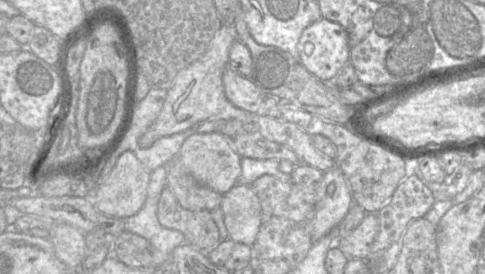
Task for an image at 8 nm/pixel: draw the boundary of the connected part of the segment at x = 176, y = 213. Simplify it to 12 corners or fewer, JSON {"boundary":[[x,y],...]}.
{"boundary":[[168,187],[157,217],[201,252],[222,241],[211,212],[184,209]]}

